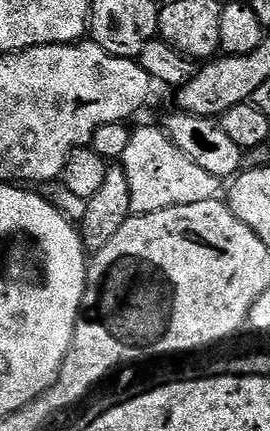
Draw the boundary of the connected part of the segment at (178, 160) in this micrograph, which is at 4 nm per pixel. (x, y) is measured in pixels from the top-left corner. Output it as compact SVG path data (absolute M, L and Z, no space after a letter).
M143 126L132 131L129 144L119 159L120 167L127 174L131 208L134 215L149 213L154 208L171 205L190 205L216 199L222 191L222 181L196 166L173 142L164 129Z

